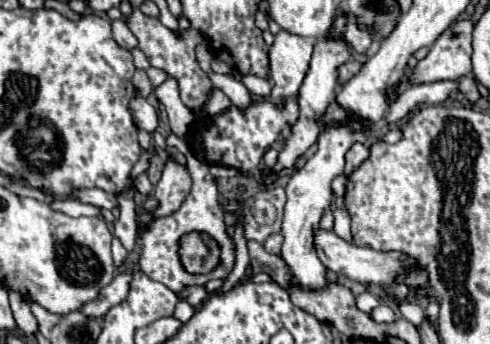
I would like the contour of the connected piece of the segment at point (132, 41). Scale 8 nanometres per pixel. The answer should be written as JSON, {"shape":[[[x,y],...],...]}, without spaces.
{"shape":[[[114,20],[112,22],[112,34],[114,34],[114,40],[126,50],[132,50],[132,48],[138,46],[138,40],[134,38],[134,34],[130,34],[124,20]]]}

